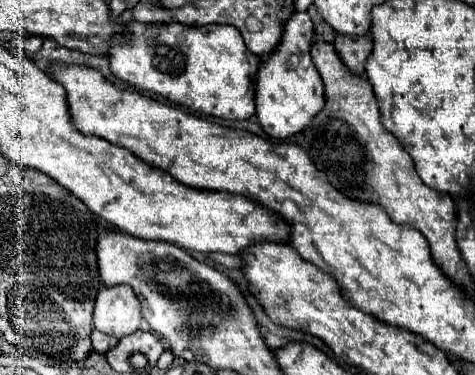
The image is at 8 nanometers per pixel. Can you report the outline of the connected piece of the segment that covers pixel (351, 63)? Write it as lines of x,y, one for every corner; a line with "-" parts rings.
336,35
334,39
334,47
340,55
340,59
348,65
348,69
352,73
364,75
366,69
366,43
368,43
368,55
372,53
372,37
350,37
350,35

